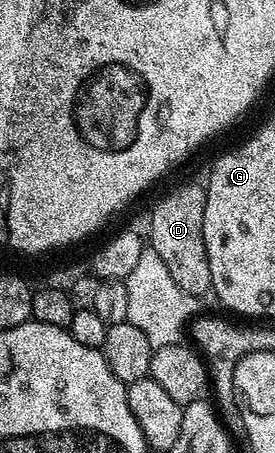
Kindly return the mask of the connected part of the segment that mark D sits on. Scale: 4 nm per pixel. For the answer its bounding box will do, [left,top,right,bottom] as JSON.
[148,183,211,298]

